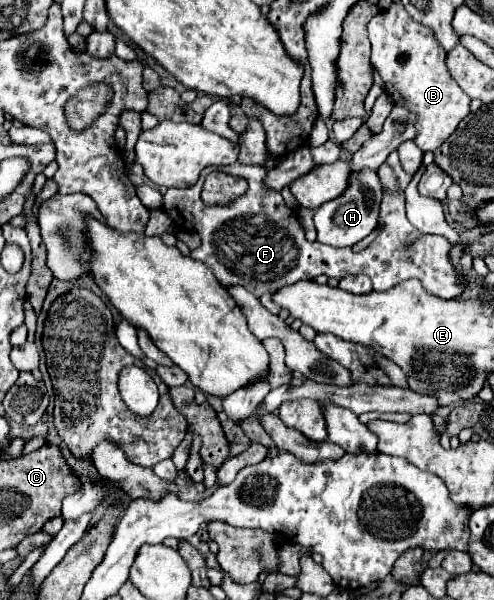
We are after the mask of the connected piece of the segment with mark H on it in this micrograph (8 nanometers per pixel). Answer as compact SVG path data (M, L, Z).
M365 170L365 174L351 174L349 190L325 206L319 206L315 210L315 228L317 228L317 240L335 248L355 246L359 240L369 236L373 228L377 226L377 214L381 204L381 182L379 176L373 170Z

